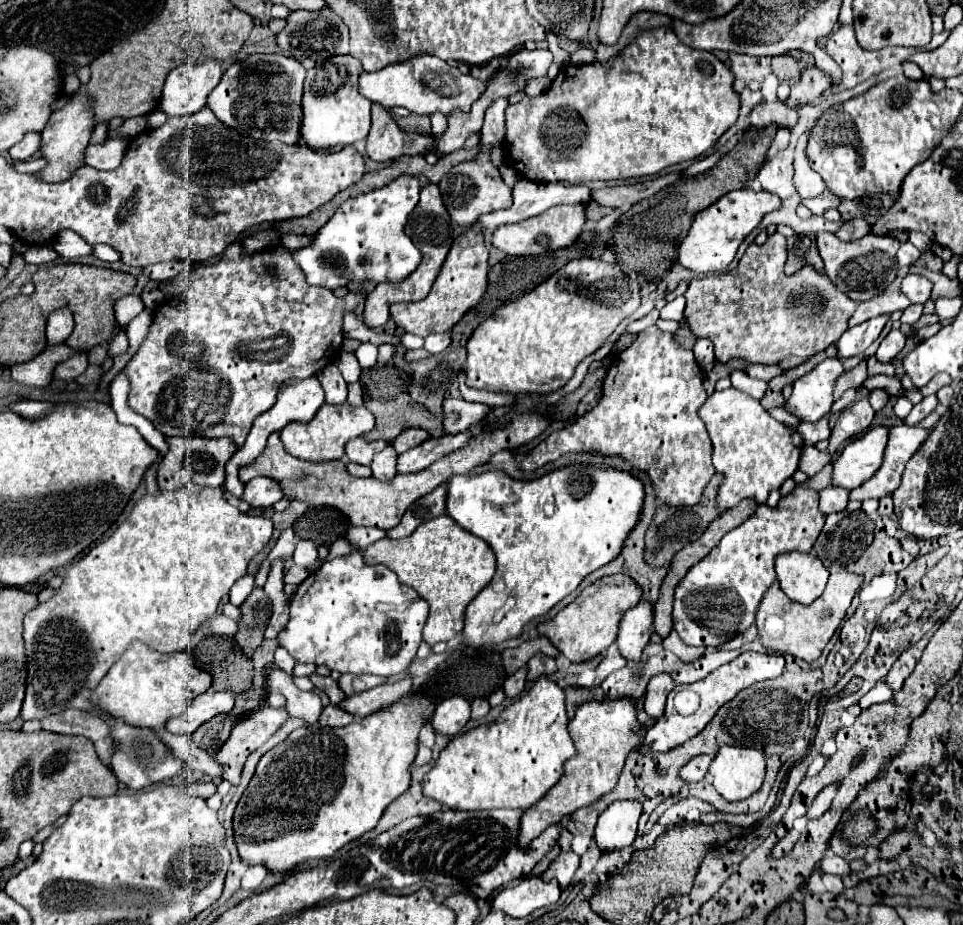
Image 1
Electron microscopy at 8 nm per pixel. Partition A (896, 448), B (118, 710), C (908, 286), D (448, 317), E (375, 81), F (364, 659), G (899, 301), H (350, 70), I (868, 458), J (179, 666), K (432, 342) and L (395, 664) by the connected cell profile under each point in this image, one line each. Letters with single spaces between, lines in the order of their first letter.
A
B J
C
D
E
F L
G
H
I
K

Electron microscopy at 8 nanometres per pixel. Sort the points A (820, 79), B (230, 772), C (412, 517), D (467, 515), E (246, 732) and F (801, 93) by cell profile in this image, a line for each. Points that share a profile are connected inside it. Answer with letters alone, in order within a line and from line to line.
A F
B E
C
D

